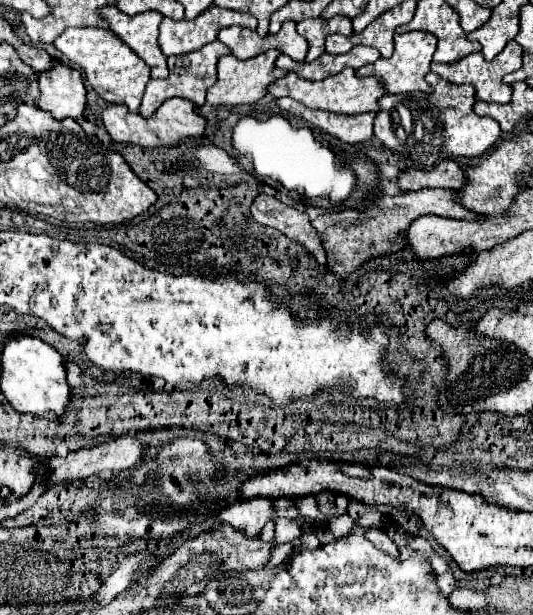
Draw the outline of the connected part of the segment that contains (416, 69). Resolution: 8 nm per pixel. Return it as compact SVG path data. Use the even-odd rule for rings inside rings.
M408 32L394 34L394 54L390 58L380 58L374 64L362 66L356 70L356 76L378 76L386 94L402 94L402 92L430 92L432 88L426 84L424 76L430 72L432 54L436 50L436 38L426 32Z

